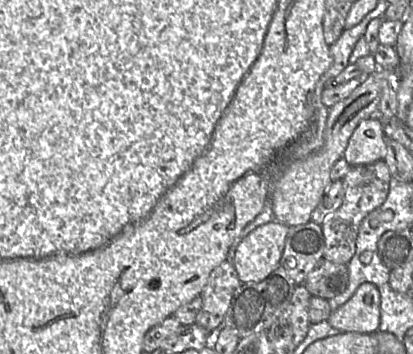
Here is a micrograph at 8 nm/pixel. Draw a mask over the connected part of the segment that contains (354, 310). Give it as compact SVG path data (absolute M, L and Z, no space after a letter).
M372 283L361 284L354 295L327 320L341 333L373 334L380 324L380 293Z

